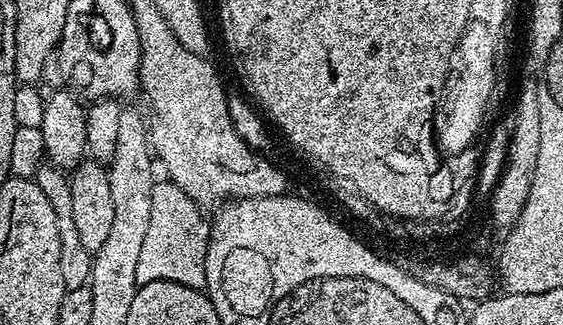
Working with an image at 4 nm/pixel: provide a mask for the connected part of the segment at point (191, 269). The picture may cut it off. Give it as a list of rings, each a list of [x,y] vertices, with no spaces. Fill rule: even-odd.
[[[168,180],[154,181],[151,188],[151,221],[147,223],[147,236],[139,251],[139,265],[135,268],[137,283],[167,280],[183,284],[187,288],[205,289],[207,280],[207,248],[211,237],[211,226],[198,206],[179,184]]]

